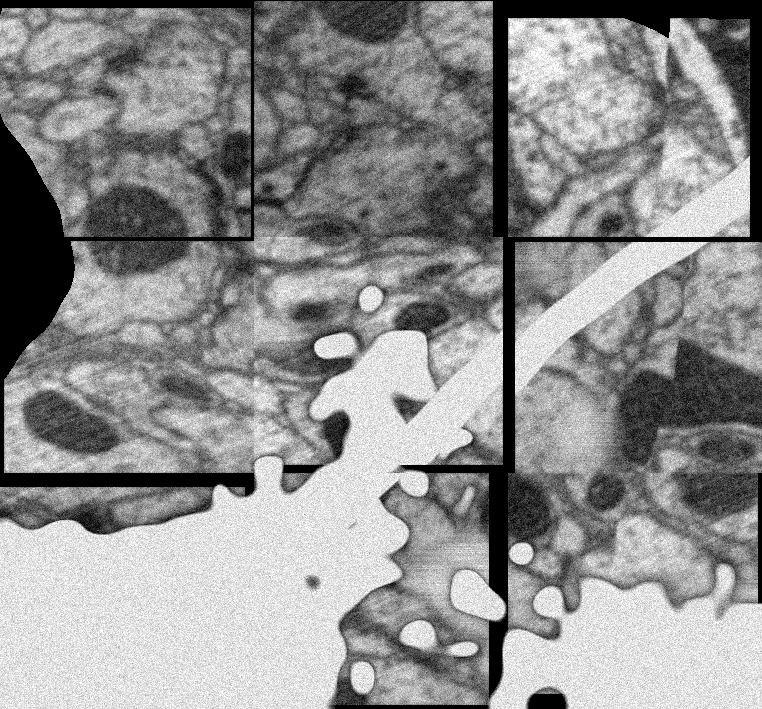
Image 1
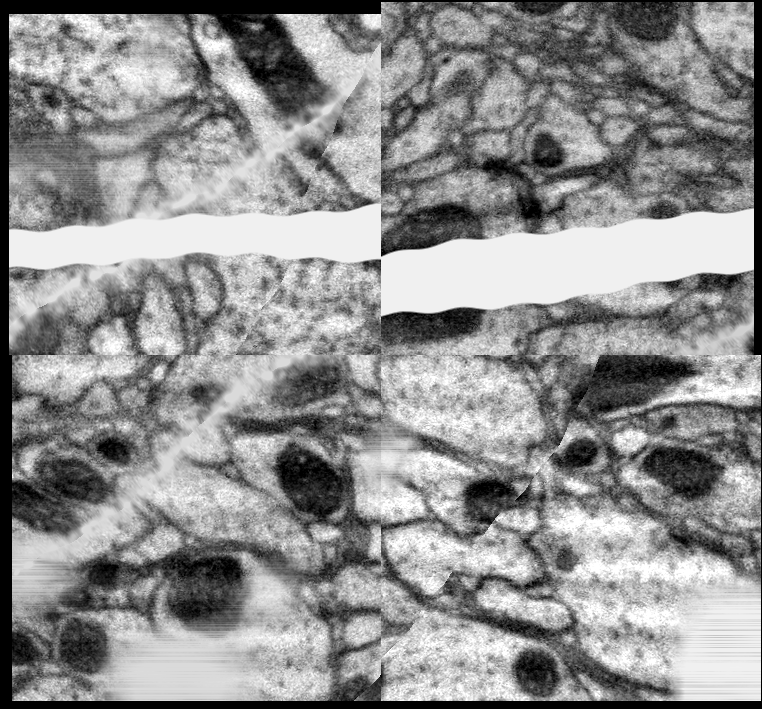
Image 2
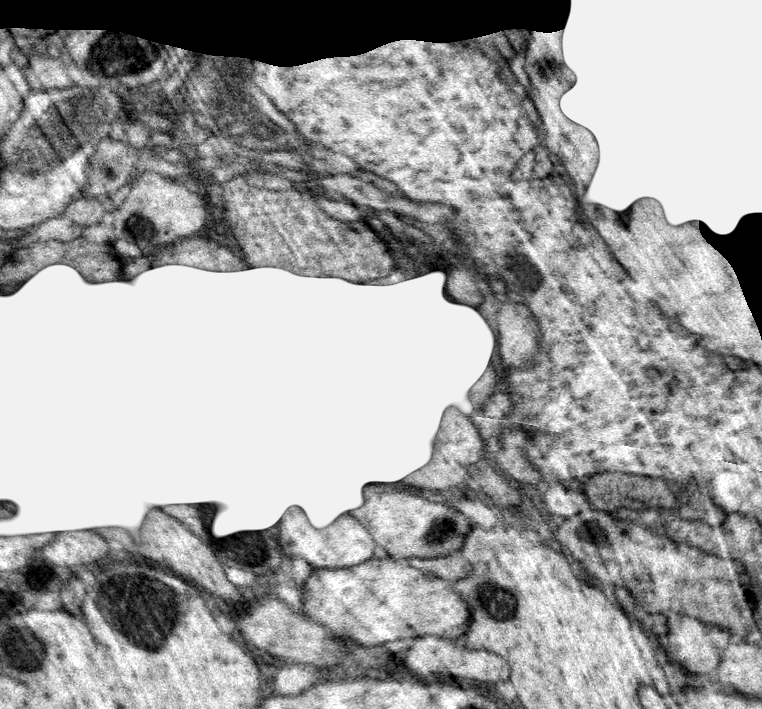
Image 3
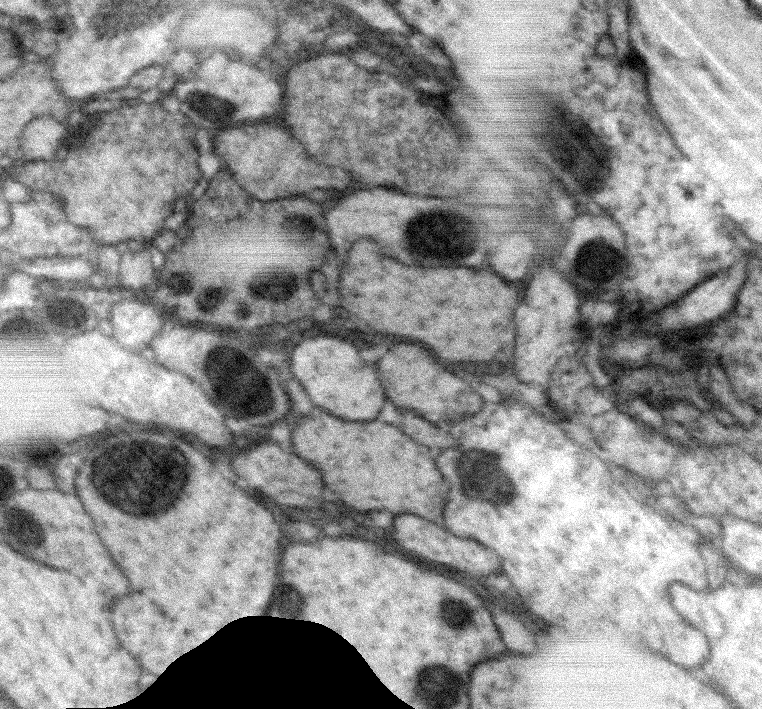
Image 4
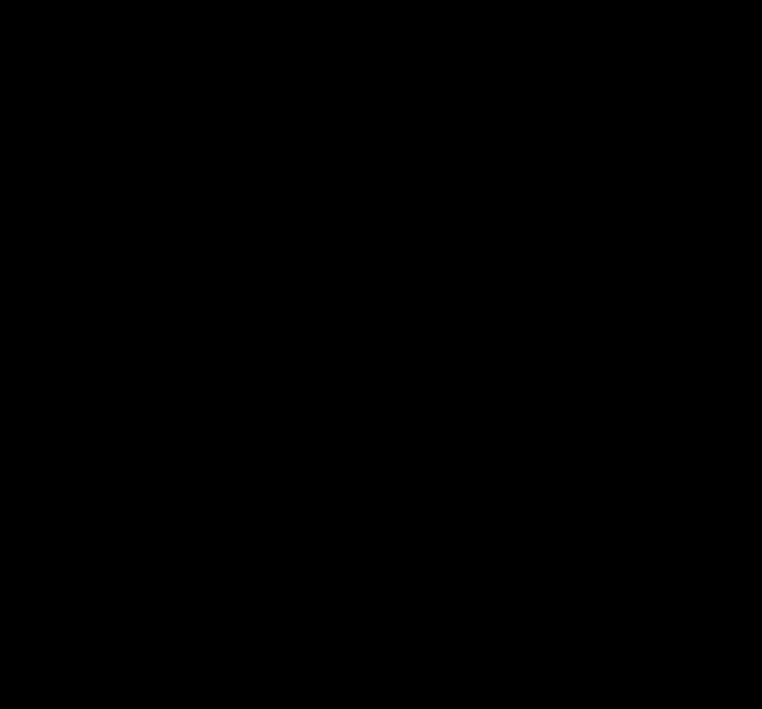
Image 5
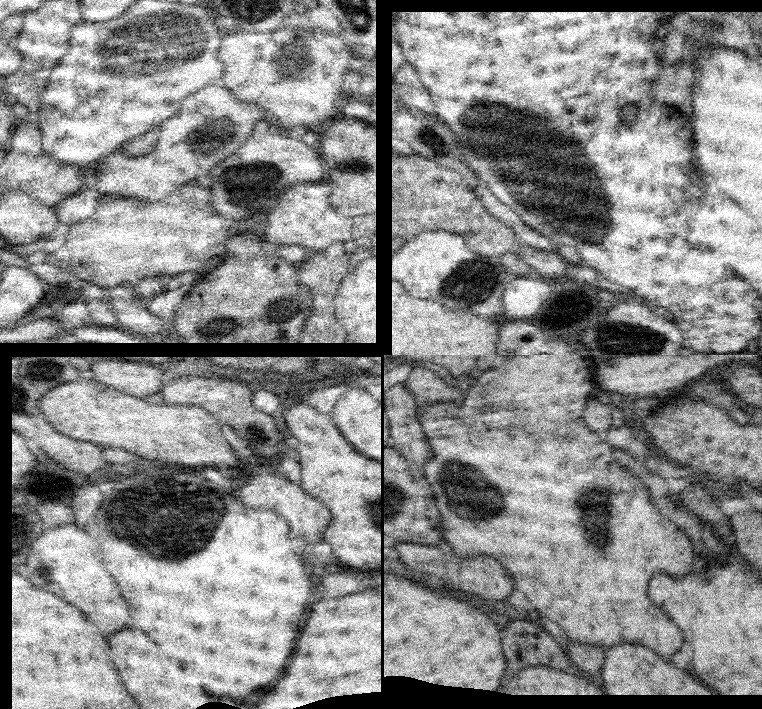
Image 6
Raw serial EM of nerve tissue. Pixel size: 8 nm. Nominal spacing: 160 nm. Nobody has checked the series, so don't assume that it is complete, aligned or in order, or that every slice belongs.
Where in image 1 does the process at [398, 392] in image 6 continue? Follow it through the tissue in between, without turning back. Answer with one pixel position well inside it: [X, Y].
[543, 562]

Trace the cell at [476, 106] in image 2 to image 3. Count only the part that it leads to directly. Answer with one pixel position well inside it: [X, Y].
[113, 163]

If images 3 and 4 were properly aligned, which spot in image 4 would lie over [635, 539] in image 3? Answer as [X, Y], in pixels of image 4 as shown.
[668, 448]

